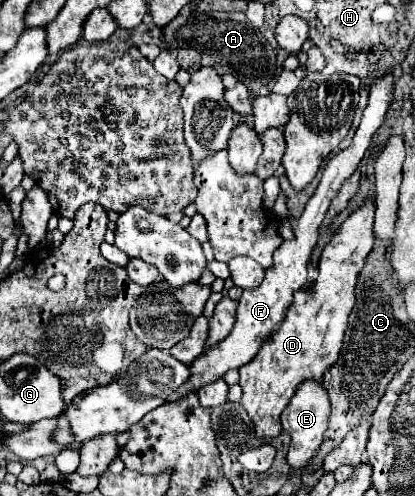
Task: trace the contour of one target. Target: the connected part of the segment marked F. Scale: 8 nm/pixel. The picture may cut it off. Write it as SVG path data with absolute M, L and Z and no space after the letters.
M385 75L381 77L379 81L375 81L375 85L371 87L371 93L369 93L369 103L363 111L363 117L361 117L361 125L359 129L355 131L355 137L353 137L353 143L339 151L325 167L323 171L323 177L321 177L321 183L315 191L315 195L311 197L311 201L307 203L303 215L297 219L297 225L295 225L295 239L293 241L283 241L283 245L279 245L279 249L273 253L273 265L265 271L265 279L259 287L255 289L245 289L241 299L239 299L239 307L237 307L237 323L233 327L233 331L229 333L229 337L219 343L217 347L213 347L211 351L207 351L205 355L197 357L191 365L191 377L185 385L181 385L177 391L173 391L169 395L167 401L179 401L181 397L185 397L187 393L191 391L197 391L201 389L205 383L211 383L219 377L223 377L229 369L235 369L235 367L241 367L245 363L249 363L257 351L261 349L265 337L269 337L277 327L279 323L283 321L285 313L287 313L287 307L291 305L293 301L293 293L297 289L301 289L307 281L307 263L309 263L309 257L311 257L311 251L319 239L319 225L329 209L329 203L333 201L333 197L339 193L343 181L359 167L359 161L363 159L369 143L371 143L371 137L373 133L381 127L383 119L385 119L385 113L387 113L387 107L391 103L391 97L393 97L393 89L395 89L395 75Z

